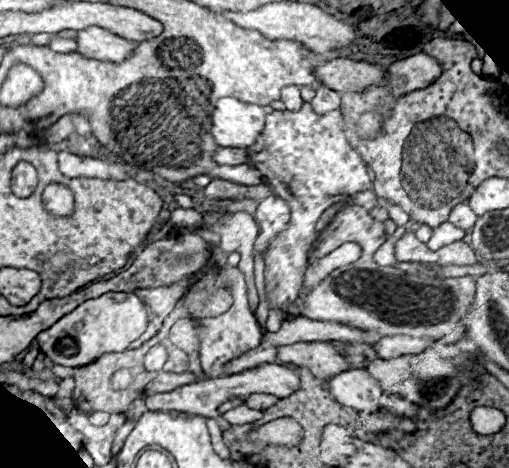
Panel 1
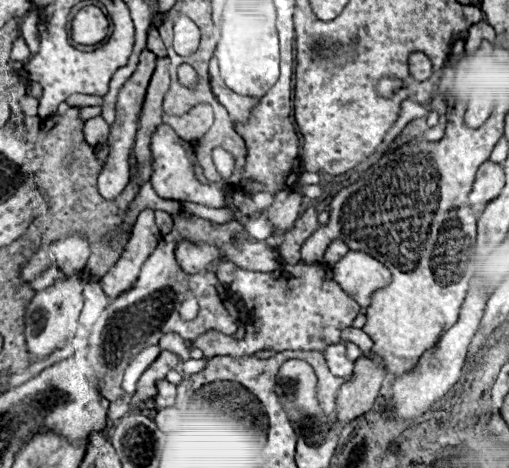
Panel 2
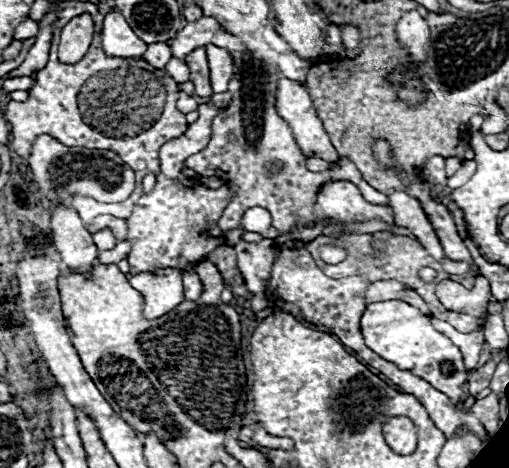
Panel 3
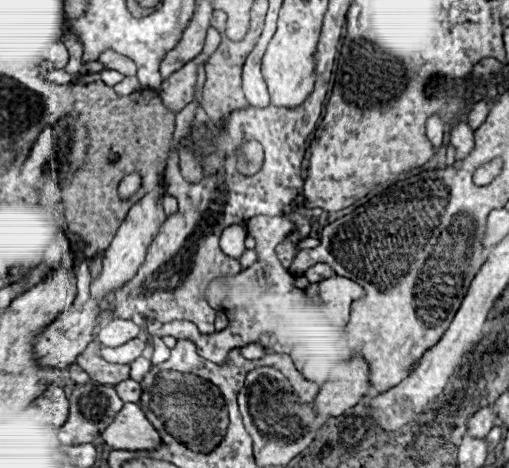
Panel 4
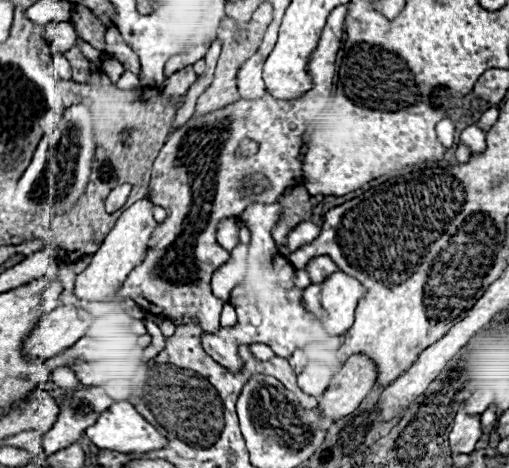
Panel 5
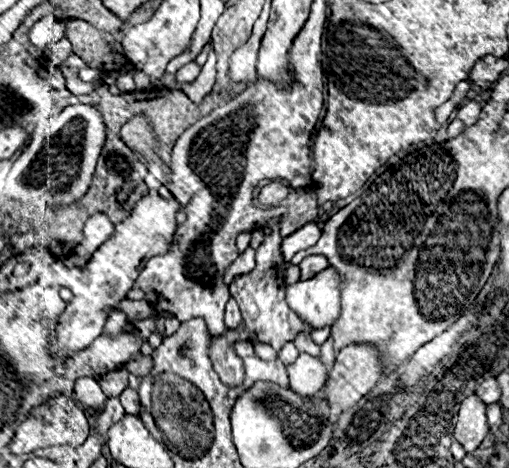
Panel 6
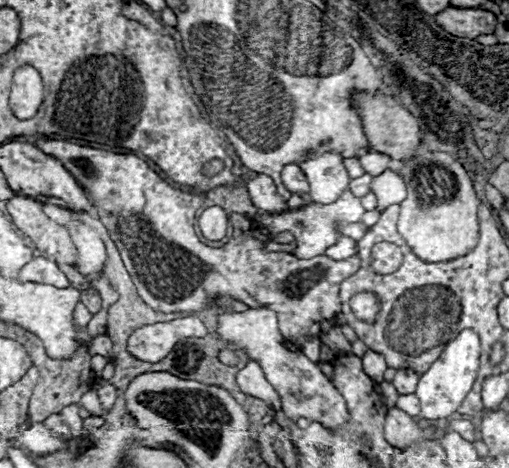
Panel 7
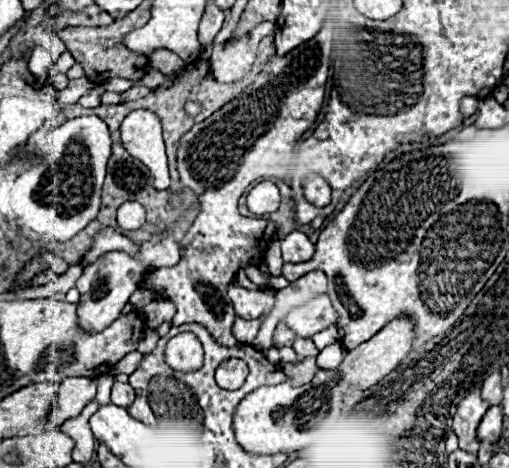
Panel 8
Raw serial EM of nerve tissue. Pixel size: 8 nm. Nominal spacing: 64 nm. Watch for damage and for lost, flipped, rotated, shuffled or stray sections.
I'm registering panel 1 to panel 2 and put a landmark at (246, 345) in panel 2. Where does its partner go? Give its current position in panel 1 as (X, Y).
(367, 186)

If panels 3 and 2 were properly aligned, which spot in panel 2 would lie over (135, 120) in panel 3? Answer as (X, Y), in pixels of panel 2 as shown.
(234, 398)

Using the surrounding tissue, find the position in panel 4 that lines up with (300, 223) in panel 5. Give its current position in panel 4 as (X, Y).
(298, 239)

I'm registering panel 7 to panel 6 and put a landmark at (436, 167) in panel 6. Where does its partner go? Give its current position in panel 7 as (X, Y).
(213, 48)

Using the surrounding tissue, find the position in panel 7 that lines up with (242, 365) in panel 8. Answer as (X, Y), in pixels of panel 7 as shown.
(380, 245)

